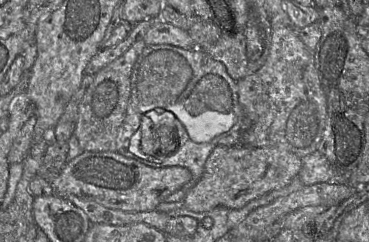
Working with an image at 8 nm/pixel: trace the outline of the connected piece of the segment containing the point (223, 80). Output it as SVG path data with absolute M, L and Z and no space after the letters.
M169 44L148 45L143 49L142 53L137 58L137 60L133 66L132 73L131 73L131 95L130 95L128 107L127 107L127 113L126 113L124 122L123 122L122 126L120 127L120 131L118 133L118 136L116 138L116 152L118 152L121 155L126 156L128 158L135 159L135 160L137 160L147 166L161 168L163 166L158 165L156 160L154 159L154 157L159 156L159 155L155 155L155 156L150 155L150 154L145 153L142 150L141 131L139 129L140 124L141 124L142 115L151 111L151 110L155 110L156 108L161 108L165 111L172 112L176 116L176 118L183 124L190 139L195 143L206 143L206 142L209 142L212 139L214 139L216 136L219 136L223 133L224 133L224 135L230 134L233 129L233 125L237 121L243 122L243 118L244 118L243 110L242 110L242 108L239 104L239 101L238 101L237 83L228 74L226 67L223 63L215 60L210 55L208 55L206 52L201 50L200 48L193 48L193 49L188 50L188 49L183 49L183 48L169 45Z

